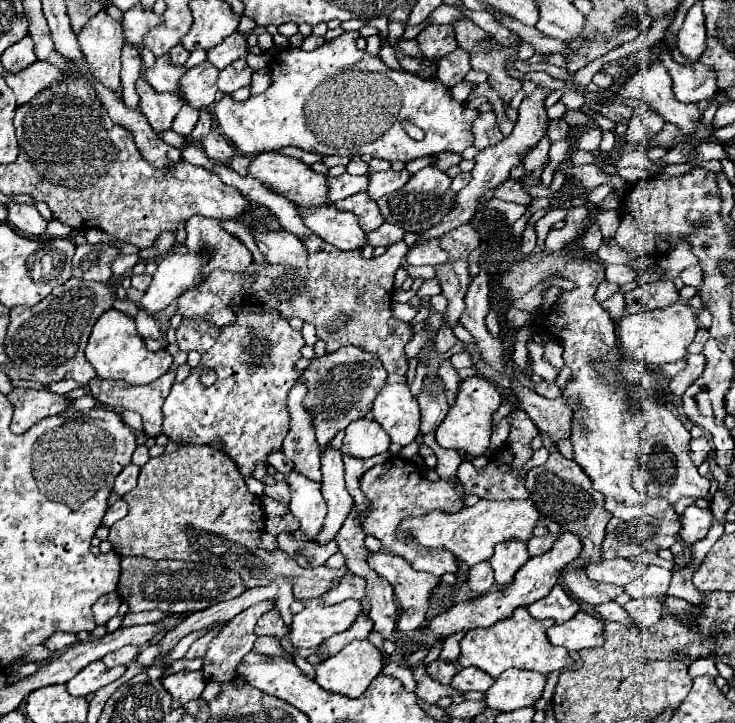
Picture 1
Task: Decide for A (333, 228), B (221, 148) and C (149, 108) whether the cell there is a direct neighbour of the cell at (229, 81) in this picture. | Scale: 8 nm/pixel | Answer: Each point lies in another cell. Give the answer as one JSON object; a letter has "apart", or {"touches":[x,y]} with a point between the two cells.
{"A":"apart","B":"apart","C":"apart"}

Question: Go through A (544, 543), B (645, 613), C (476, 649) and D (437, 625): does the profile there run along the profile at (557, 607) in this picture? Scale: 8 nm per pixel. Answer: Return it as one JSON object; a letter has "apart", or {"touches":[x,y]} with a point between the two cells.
{"A":"apart","B":"apart","C":{"touches":[538,618]},"D":{"touches":[544,596]}}

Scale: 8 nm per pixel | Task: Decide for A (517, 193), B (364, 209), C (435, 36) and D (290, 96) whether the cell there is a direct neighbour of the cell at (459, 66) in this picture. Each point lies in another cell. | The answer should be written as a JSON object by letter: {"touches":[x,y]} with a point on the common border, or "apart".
{"A":"apart","B":"apart","C":{"touches":[446,54]},"D":{"touches":[442,82]}}

